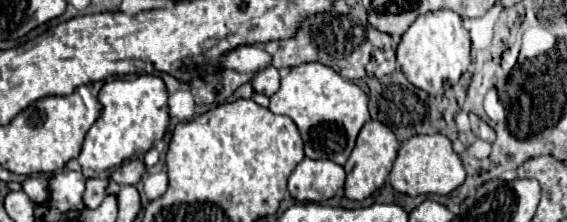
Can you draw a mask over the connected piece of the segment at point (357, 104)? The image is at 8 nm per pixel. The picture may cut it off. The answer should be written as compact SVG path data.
M320 62L294 66L290 74L282 78L280 90L270 96L270 110L274 114L286 114L294 120L304 140L304 154L308 158L328 158L340 166L348 160L360 128L366 120L370 120L368 96L364 90Z

